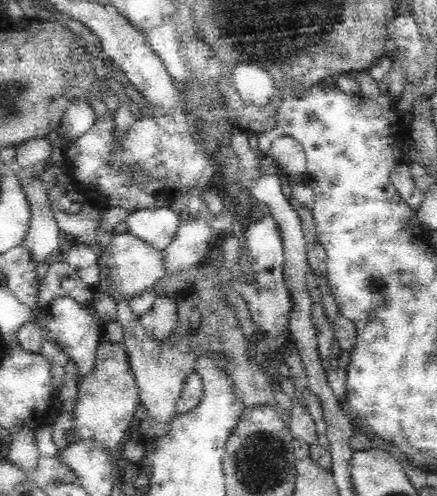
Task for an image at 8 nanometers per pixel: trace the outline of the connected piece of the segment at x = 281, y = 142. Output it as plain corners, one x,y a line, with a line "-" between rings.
279,136
270,147
270,156
286,172
290,180
301,180
306,172
306,157
302,145
291,136

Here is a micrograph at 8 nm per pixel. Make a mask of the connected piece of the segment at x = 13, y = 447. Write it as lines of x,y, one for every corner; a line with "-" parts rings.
23,427
14,433
9,446
10,454
8,454
7,460
24,469
26,473
31,473
36,468
39,457
34,431

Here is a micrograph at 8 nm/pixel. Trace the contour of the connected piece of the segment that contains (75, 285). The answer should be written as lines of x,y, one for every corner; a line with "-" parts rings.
65,261
50,265
45,275
40,281
36,307
40,311
47,308
57,297
72,296
80,302
94,298
94,287
84,284
76,270

